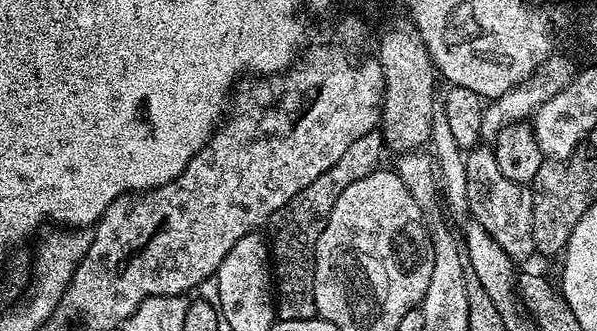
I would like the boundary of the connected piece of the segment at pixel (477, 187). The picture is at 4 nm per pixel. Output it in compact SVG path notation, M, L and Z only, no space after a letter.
M476 147L466 154L467 163L467 204L466 212L509 255L512 261L522 263L527 256L535 253L535 244L531 234L533 211L531 210L530 196L525 192L524 186L513 183L501 175L497 167L497 159L490 148Z

